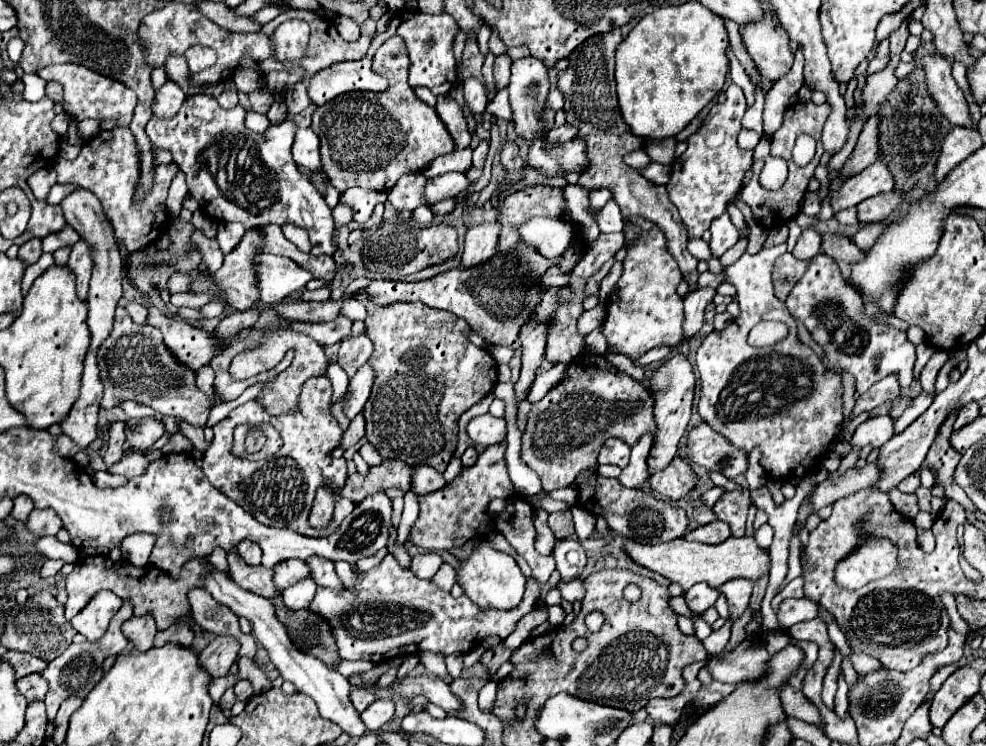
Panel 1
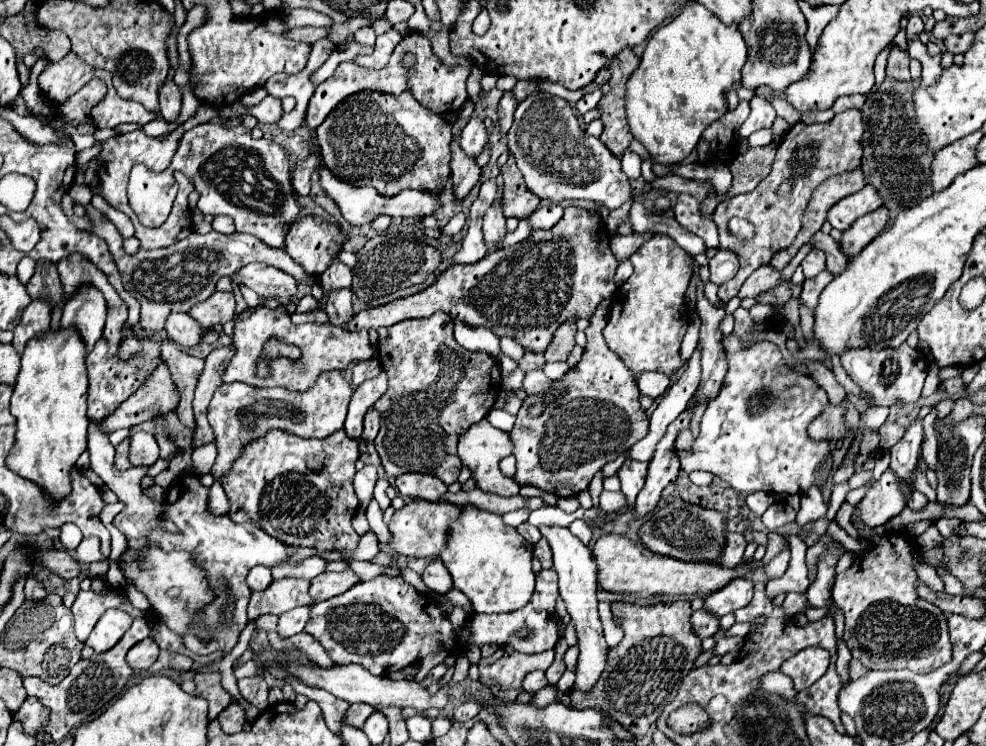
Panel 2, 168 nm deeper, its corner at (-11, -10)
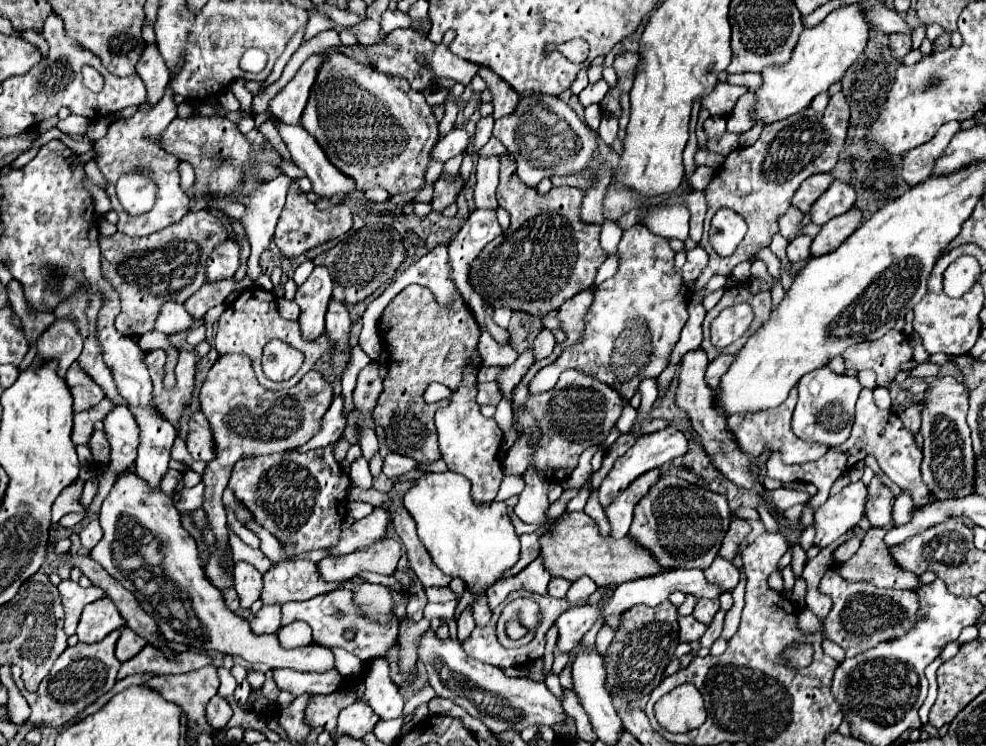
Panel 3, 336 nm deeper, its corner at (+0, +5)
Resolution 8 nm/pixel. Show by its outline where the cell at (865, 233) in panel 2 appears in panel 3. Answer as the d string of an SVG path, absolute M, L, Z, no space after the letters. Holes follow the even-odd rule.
M853 207L847 213L843 213L841 217L835 217L831 221L827 221L821 227L819 235L813 239L811 255L819 257L819 255L825 255L829 251L835 251L861 225L861 219L863 219L861 209Z

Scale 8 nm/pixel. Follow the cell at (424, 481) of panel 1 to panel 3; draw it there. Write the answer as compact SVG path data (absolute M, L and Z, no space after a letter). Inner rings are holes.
M389 453L383 461L383 473L389 477L389 479L395 479L395 477L401 477L409 471L417 469L417 463L411 459L411 457L405 457L405 455L397 455L397 453Z

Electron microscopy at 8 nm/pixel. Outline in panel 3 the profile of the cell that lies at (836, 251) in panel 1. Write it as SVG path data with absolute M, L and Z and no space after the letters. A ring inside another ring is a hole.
M789 207L789 211L779 219L779 233L783 237L797 237L803 233L803 213L797 207Z

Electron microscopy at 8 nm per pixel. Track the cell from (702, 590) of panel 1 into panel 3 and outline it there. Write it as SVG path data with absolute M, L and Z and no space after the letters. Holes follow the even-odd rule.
M679 617L679 641L697 641L705 633L705 625L695 617Z

